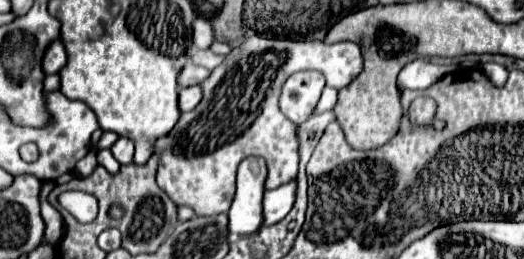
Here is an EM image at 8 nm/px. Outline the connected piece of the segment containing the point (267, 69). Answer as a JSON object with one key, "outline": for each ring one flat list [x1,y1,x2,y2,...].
{"outline":[[247,37,241,45,233,47,225,61,211,71,211,75,199,83,203,91,201,103,189,113,181,113,173,133,159,137,155,141,155,153,159,153,159,187,173,199,175,205,187,205,195,211,197,217,209,217,227,213,235,197,235,177,237,167,245,157,263,157,267,163,267,181,265,189,277,189,297,177,299,165,299,147,297,147,297,125,293,125,279,109,277,99,285,79,303,69,317,69,325,73,327,85,341,89,349,85,361,73,361,51,357,43,333,43,325,45,323,41,279,41,265,37]]}

